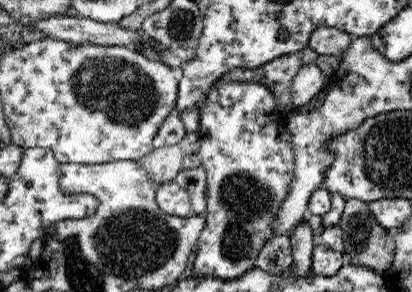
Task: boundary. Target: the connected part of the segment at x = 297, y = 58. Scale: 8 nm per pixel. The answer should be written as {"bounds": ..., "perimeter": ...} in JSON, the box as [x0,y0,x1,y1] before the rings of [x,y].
{"bounds":[230,45,318,113],"perimeter":[[[308,45],[301,51],[295,53],[285,53],[279,57],[263,63],[255,69],[245,69],[243,67],[233,67],[230,78],[235,81],[258,81],[272,89],[275,99],[278,100],[278,107],[288,113],[293,109],[292,105],[292,81],[297,72],[304,66],[313,64],[318,54]]]}

